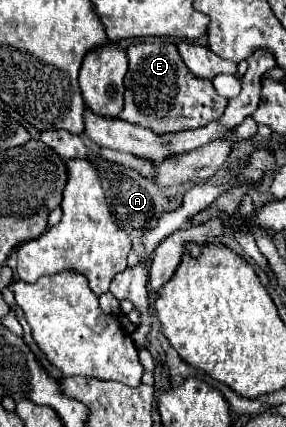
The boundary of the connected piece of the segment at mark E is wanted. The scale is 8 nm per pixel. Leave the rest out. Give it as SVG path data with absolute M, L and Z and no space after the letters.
M136 43L126 49L128 73L124 109L120 117L154 133L198 129L222 117L228 99L218 95L210 79L194 77L184 65L174 43Z

